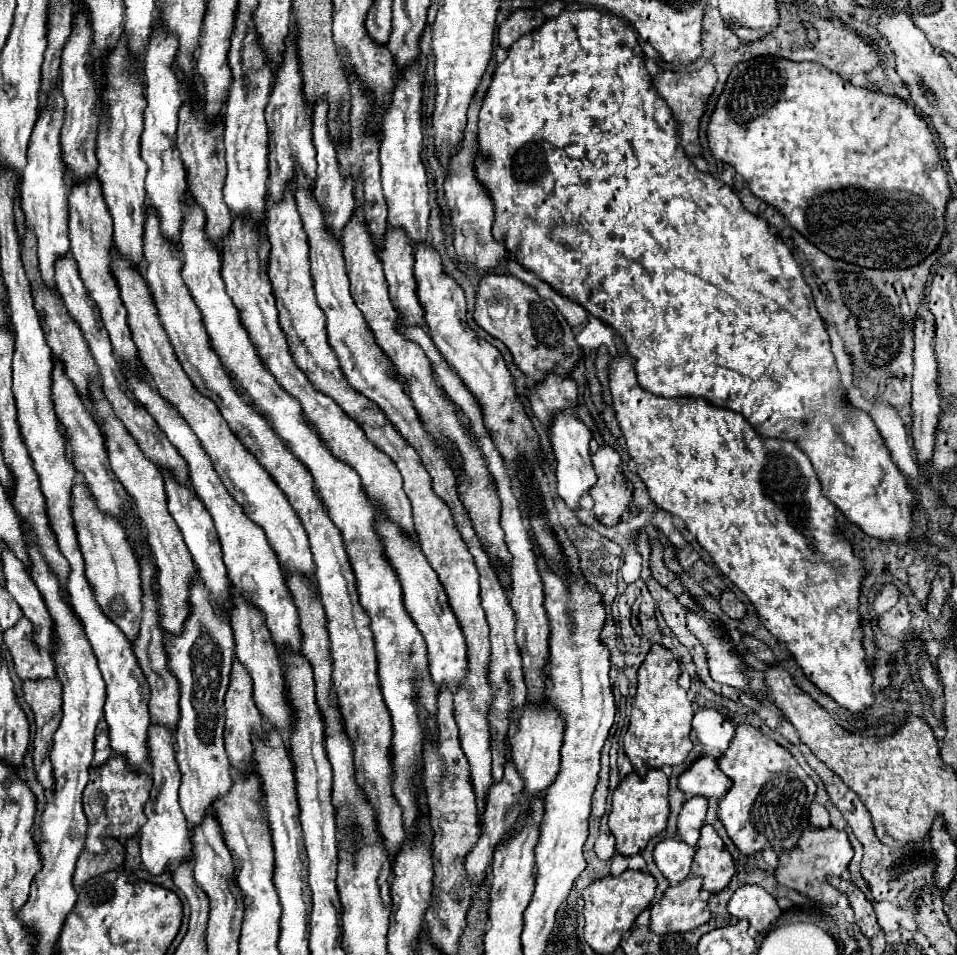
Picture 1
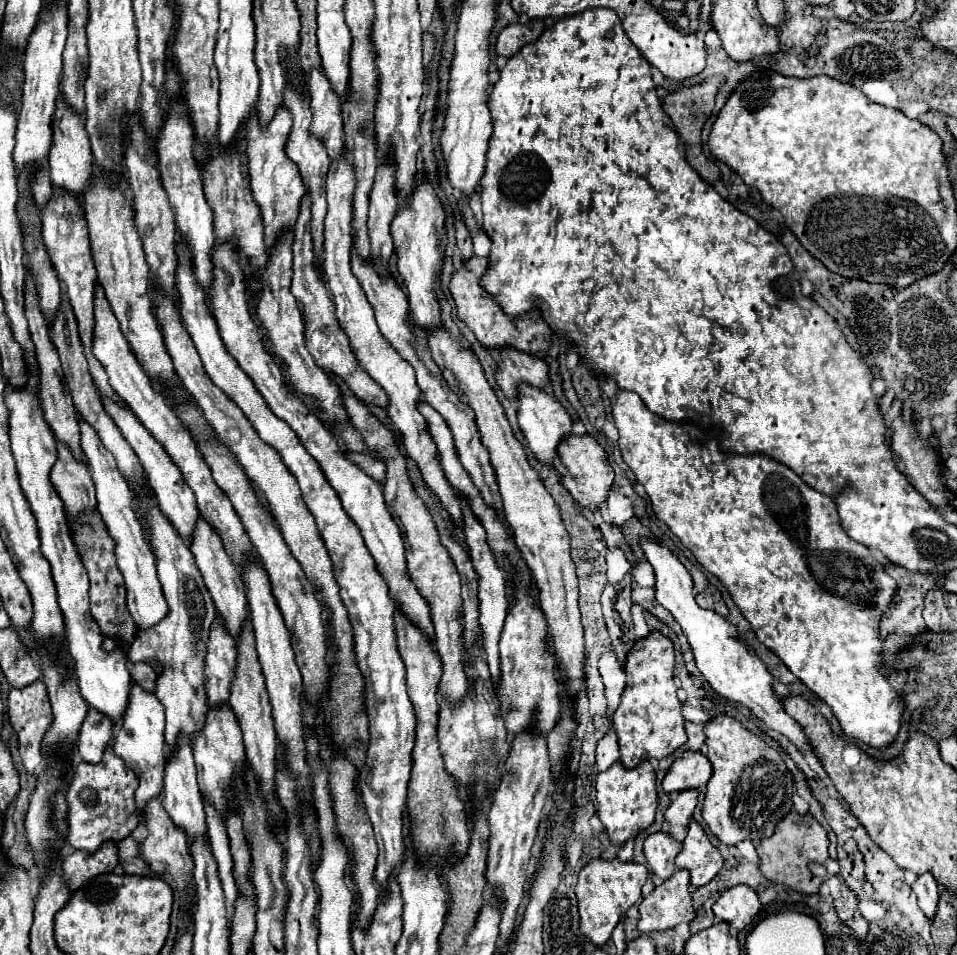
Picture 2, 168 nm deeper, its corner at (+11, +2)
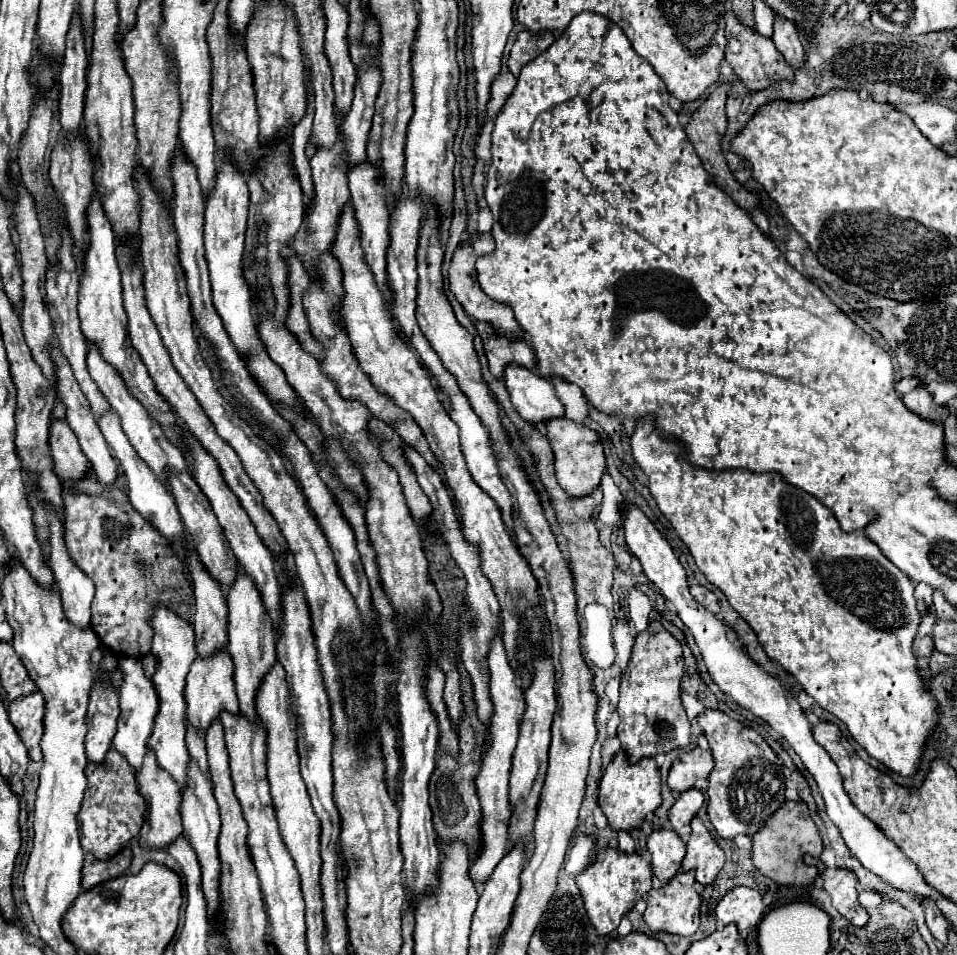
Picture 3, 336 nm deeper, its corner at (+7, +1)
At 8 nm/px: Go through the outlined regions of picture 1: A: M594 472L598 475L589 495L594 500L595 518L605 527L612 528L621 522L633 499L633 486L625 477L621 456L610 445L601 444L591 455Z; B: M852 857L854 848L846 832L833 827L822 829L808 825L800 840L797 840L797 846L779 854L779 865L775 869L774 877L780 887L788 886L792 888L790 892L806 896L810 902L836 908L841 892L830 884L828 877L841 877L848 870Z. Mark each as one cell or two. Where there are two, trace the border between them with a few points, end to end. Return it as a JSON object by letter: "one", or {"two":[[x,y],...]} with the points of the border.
{"A":"one","B":"one"}

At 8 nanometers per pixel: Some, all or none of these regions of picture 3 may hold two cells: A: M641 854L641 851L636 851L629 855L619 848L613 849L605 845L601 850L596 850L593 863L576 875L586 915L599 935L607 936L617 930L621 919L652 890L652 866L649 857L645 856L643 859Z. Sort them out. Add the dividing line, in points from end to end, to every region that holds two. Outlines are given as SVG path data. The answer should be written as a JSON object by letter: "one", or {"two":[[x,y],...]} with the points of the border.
{"A":"one"}

